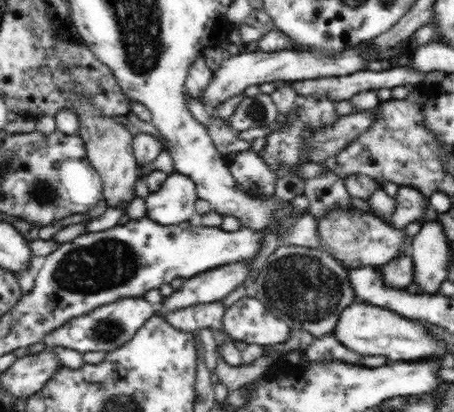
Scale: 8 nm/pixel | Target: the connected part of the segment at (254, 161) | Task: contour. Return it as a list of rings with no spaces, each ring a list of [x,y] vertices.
[[[253,150],[225,155],[227,165],[239,188],[254,197],[275,195],[278,175]]]

